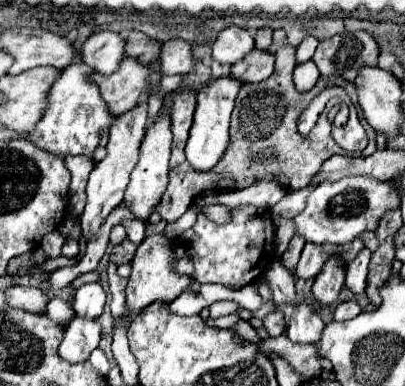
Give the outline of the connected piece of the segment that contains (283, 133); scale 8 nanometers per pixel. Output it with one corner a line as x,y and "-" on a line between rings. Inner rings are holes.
283,45
279,49
273,75
267,81
241,87
235,109
231,113
229,147
227,147
225,155
221,157
221,161
213,169
209,169
207,173
195,173
189,162
185,161
169,171
169,187
163,193
161,203
157,207
157,211
161,213
161,217
167,223
177,221
191,207
193,197
189,197
189,195
197,195
205,189
235,191
235,189
245,189
245,187
259,183
259,181
277,181
287,189
299,190
311,183
313,175
317,175
317,171
321,169
323,161
327,161
333,155
351,155
349,151
345,151
337,145
332,135
332,127
344,126
349,117
347,105
337,98
332,98
328,102
322,117
319,118
319,123
313,127
313,131
307,137
301,137
297,133
297,119
311,100
322,91
323,80
328,79
320,77
313,89
297,93
293,79
291,79
295,65
297,65
295,63
295,47
-
335,105
339,105
339,111
330,122
328,113
-
267,147
273,147
275,155
265,157
265,159
257,159
257,155

